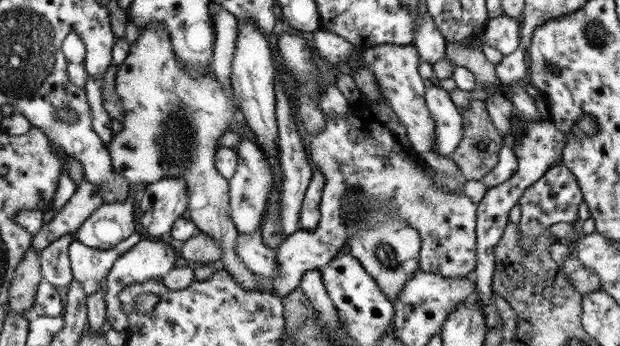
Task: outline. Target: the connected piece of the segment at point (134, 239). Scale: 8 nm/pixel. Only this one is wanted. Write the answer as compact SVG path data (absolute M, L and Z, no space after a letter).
M135 232L111 250L100 251L81 244L76 234L72 235L73 239L68 246L67 254L70 258L73 279L80 282L82 286L80 290L84 290L87 298L102 286L116 260L132 246L142 241L142 234Z

